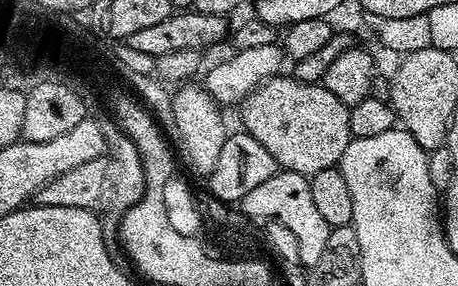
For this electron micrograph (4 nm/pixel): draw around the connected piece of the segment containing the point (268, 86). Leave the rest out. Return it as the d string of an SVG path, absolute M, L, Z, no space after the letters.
M275 75L263 81L255 89L251 90L249 94L240 102L240 110L242 109L242 125L241 128L245 132L250 133L258 142L260 147L264 147L268 151L268 155L272 155L272 159L276 159L276 163L287 173L299 173L309 179L312 175L316 175L316 171L324 171L325 169L333 169L341 162L344 151L350 142L350 128L348 127L348 115L350 114L349 108L344 103L340 103L340 99L336 99L336 95L332 95L332 91L328 91L326 86L321 83L307 83L298 80L293 75Z

